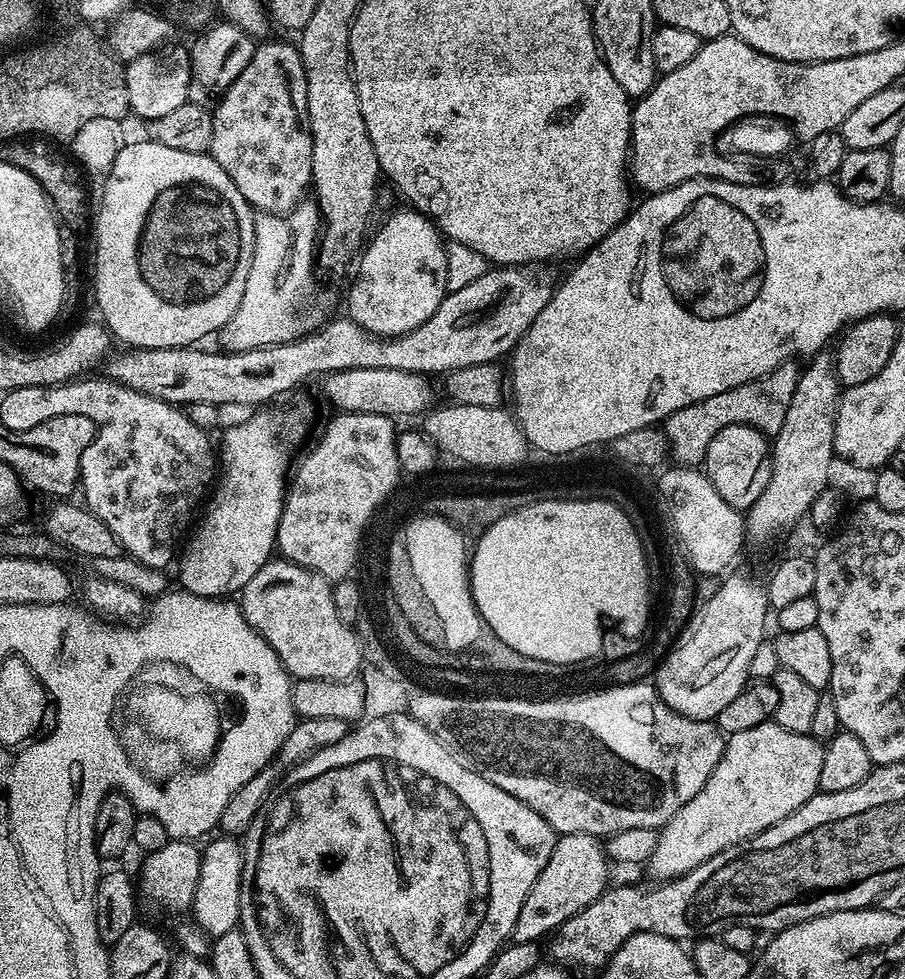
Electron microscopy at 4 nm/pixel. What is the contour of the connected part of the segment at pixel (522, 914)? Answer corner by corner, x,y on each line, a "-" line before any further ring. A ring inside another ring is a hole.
567,832
556,839
554,850
543,867
542,873
531,887
530,894
518,912
512,931
515,943
537,943
582,911
603,893
608,886
608,864
600,846
601,841
584,832

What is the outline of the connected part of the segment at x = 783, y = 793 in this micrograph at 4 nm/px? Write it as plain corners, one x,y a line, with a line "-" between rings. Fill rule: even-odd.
774,722
729,735
724,753
706,786
659,829
646,871
656,882
675,880
702,866
714,854
782,822
820,788
824,744
807,732
791,732

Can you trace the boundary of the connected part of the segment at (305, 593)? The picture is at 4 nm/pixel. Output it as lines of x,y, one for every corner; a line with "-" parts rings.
273,558
239,593
246,622
273,648
288,675
296,680
351,680
361,671
360,644
351,627
338,618
332,590
317,572

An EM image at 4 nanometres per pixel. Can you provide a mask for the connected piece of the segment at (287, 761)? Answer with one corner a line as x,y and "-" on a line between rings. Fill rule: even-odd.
310,718
297,722
290,730
286,742
282,742
278,753
278,763
267,764
261,772
254,774
254,778
250,778
250,782
246,782
246,786
242,786
242,790
238,790
238,794
234,794
234,798
230,798
226,810
222,810
222,818
218,825
219,831
233,838
243,837
244,831
250,826
250,822
254,822
254,818
269,799
270,793
277,787
282,776
282,769
291,768
293,764
305,760
312,752
322,750
343,739
349,732
349,721
342,718
-
279,764
281,764
281,768
279,768

